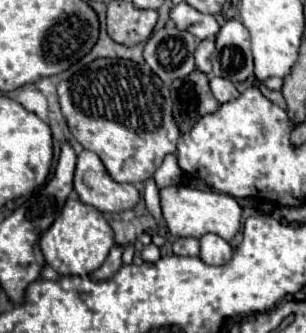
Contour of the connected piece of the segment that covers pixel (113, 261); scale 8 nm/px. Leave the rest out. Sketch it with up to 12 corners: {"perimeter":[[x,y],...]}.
{"perimeter":[[121,246],[111,248],[101,268],[91,274],[95,282],[109,280],[121,268]]}

